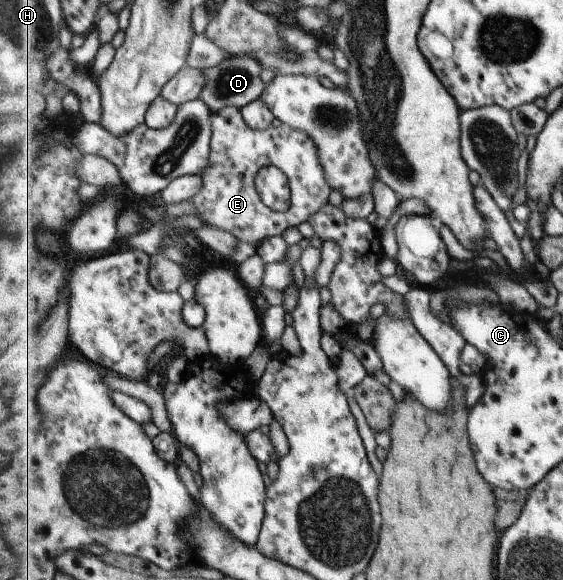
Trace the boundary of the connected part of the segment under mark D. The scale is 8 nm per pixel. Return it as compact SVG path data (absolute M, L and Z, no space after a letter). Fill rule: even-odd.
M253 52L225 59L217 67L203 70L205 79L207 79L207 85L203 87L200 98L209 105L212 114L229 106L235 108L247 107L249 103L258 100L265 89L267 89L266 83L259 77L261 71L263 71L263 67L261 67L259 59L253 55Z

